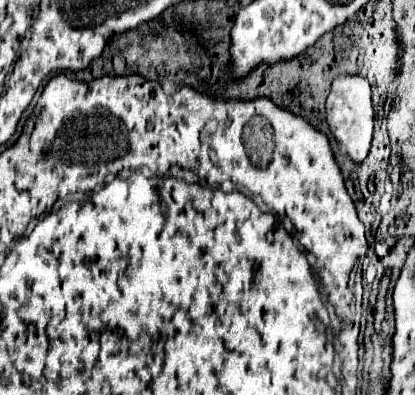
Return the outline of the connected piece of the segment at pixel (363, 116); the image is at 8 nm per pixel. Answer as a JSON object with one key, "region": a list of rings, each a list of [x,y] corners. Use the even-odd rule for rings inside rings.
{"region":[[[339,75],[335,77],[331,91],[327,95],[327,123],[335,139],[347,149],[355,163],[365,161],[371,139],[373,139],[373,103],[369,81],[361,75]]]}

